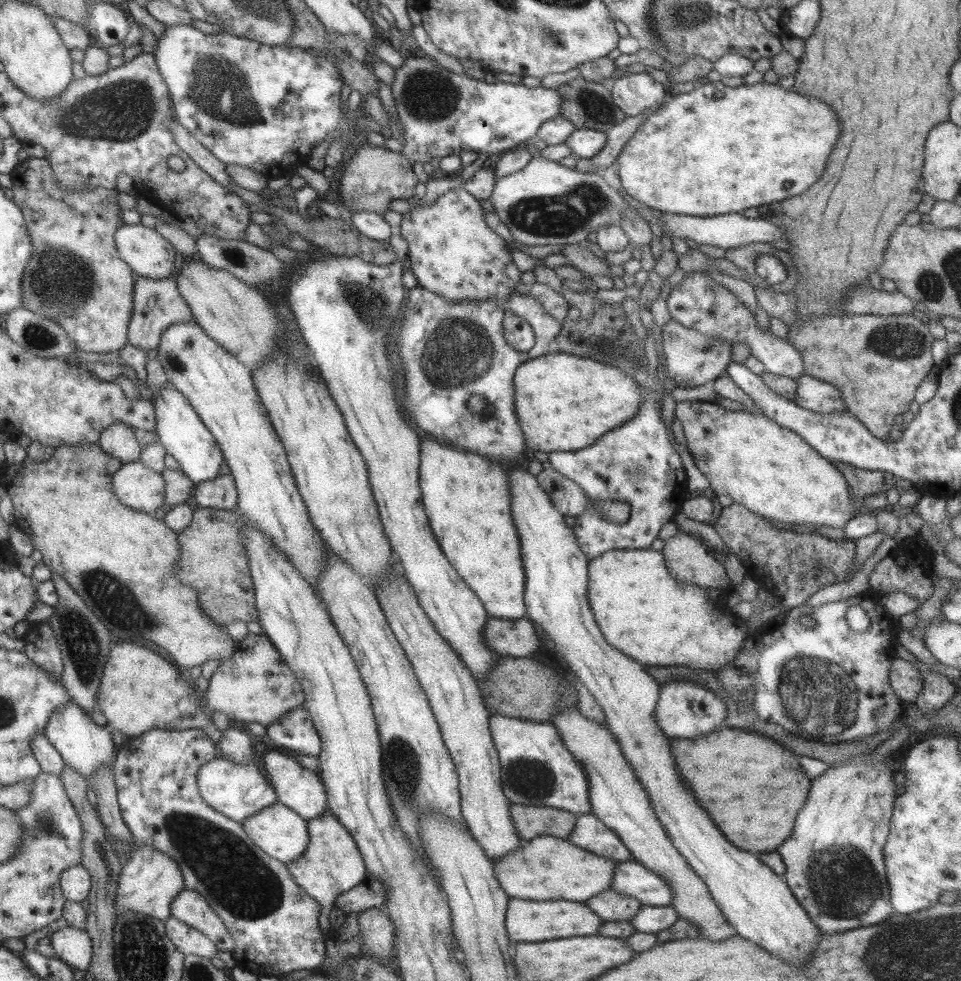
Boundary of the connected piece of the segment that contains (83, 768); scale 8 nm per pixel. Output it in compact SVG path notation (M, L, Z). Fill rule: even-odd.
M67 703L53 709L49 713L42 734L61 756L63 763L85 780L99 768L112 770L113 759L117 752L111 741L111 733L105 727L95 725L80 706Z

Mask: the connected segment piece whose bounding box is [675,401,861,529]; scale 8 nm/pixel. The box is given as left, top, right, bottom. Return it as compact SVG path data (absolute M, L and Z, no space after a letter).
M681 401L675 405L675 418L683 427L686 450L693 464L709 481L709 488L717 495L726 495L733 503L741 504L768 520L789 524L820 524L843 528L861 510L850 504L844 476L813 447L792 430L781 428L762 414L731 411L707 401Z

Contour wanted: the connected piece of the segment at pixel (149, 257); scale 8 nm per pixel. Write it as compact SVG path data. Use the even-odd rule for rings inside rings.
M141 223L119 225L114 243L120 259L135 276L163 279L173 276L179 254L155 229Z

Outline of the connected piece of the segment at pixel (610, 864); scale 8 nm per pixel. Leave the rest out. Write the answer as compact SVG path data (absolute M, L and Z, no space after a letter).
M539 835L522 840L515 850L501 855L492 865L495 880L510 898L584 903L609 889L616 861L591 854L566 839Z

